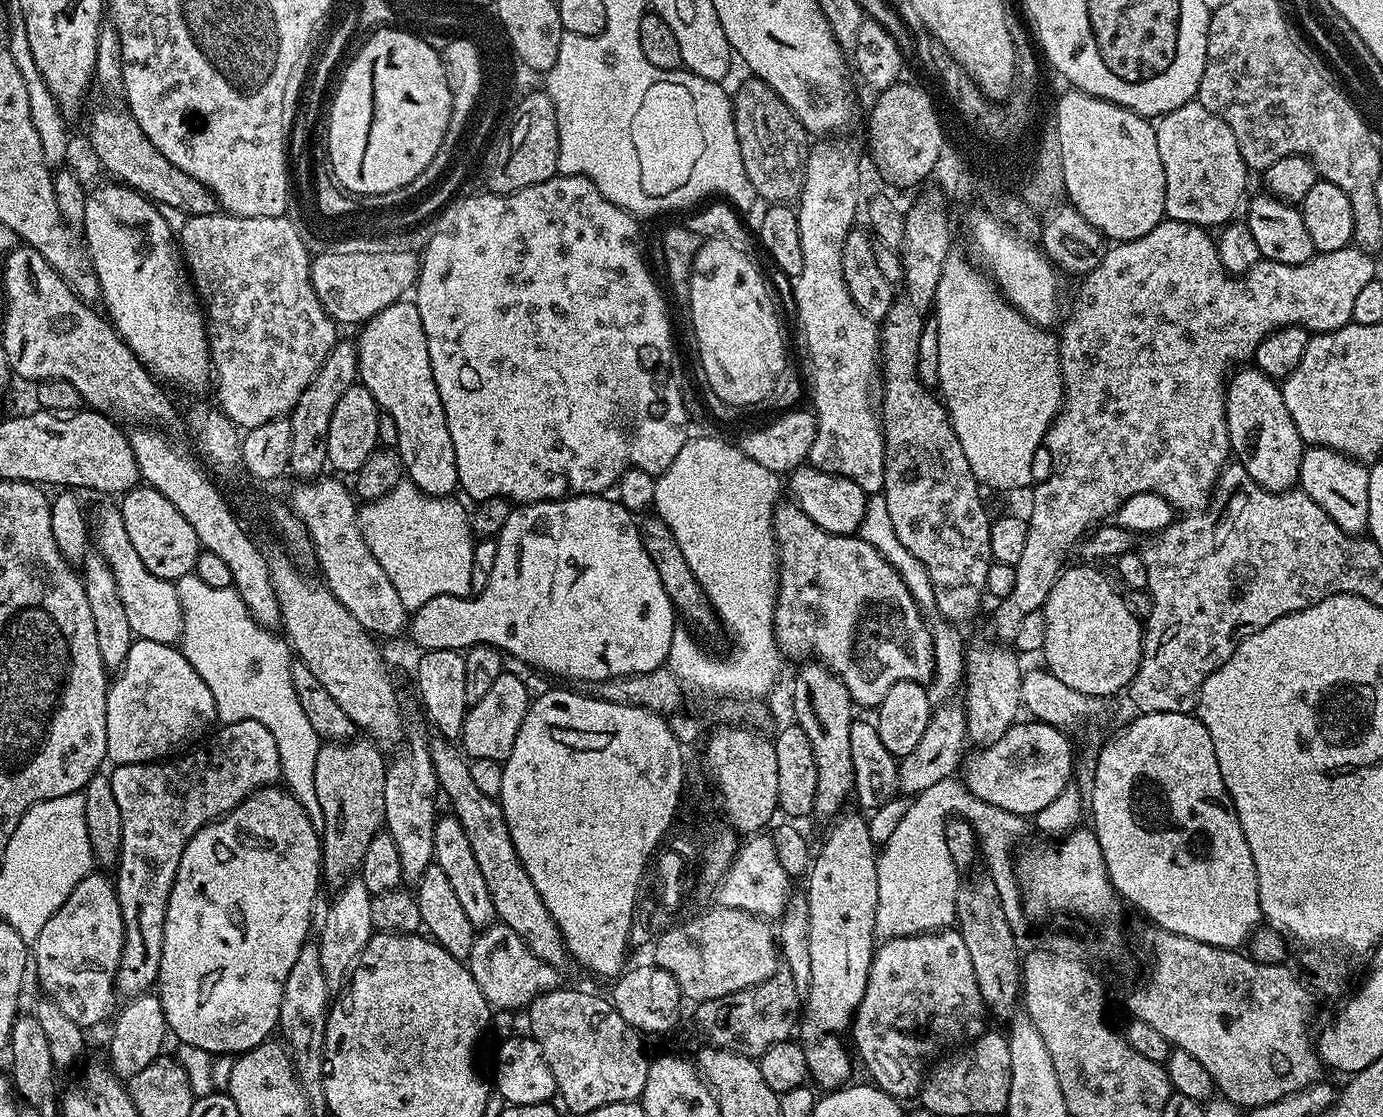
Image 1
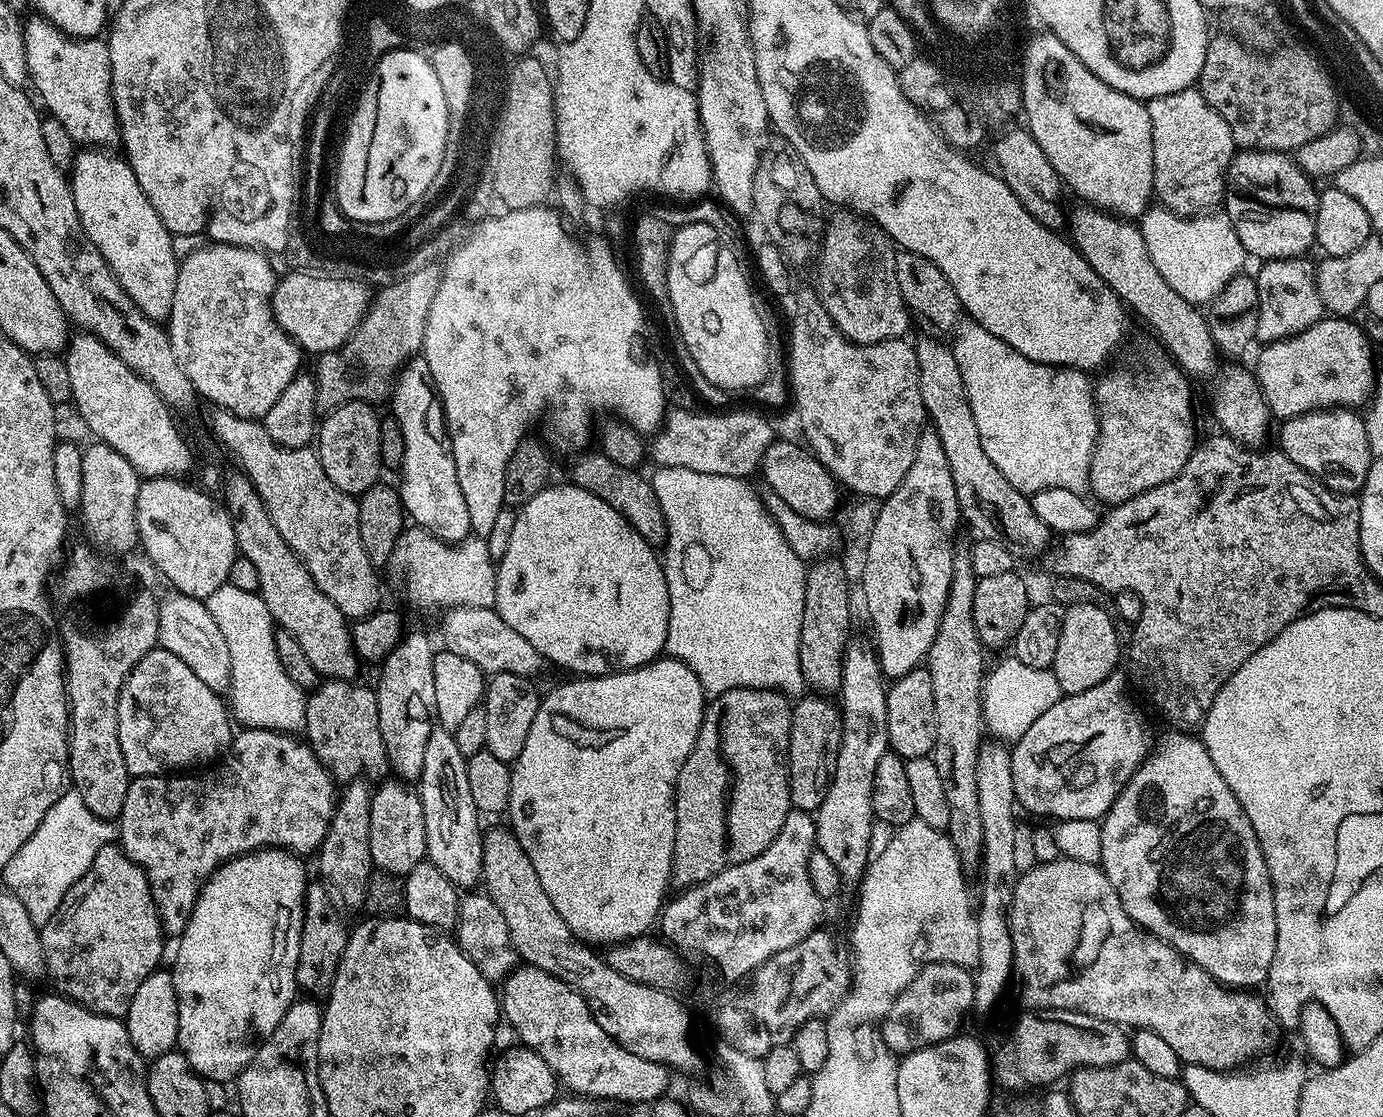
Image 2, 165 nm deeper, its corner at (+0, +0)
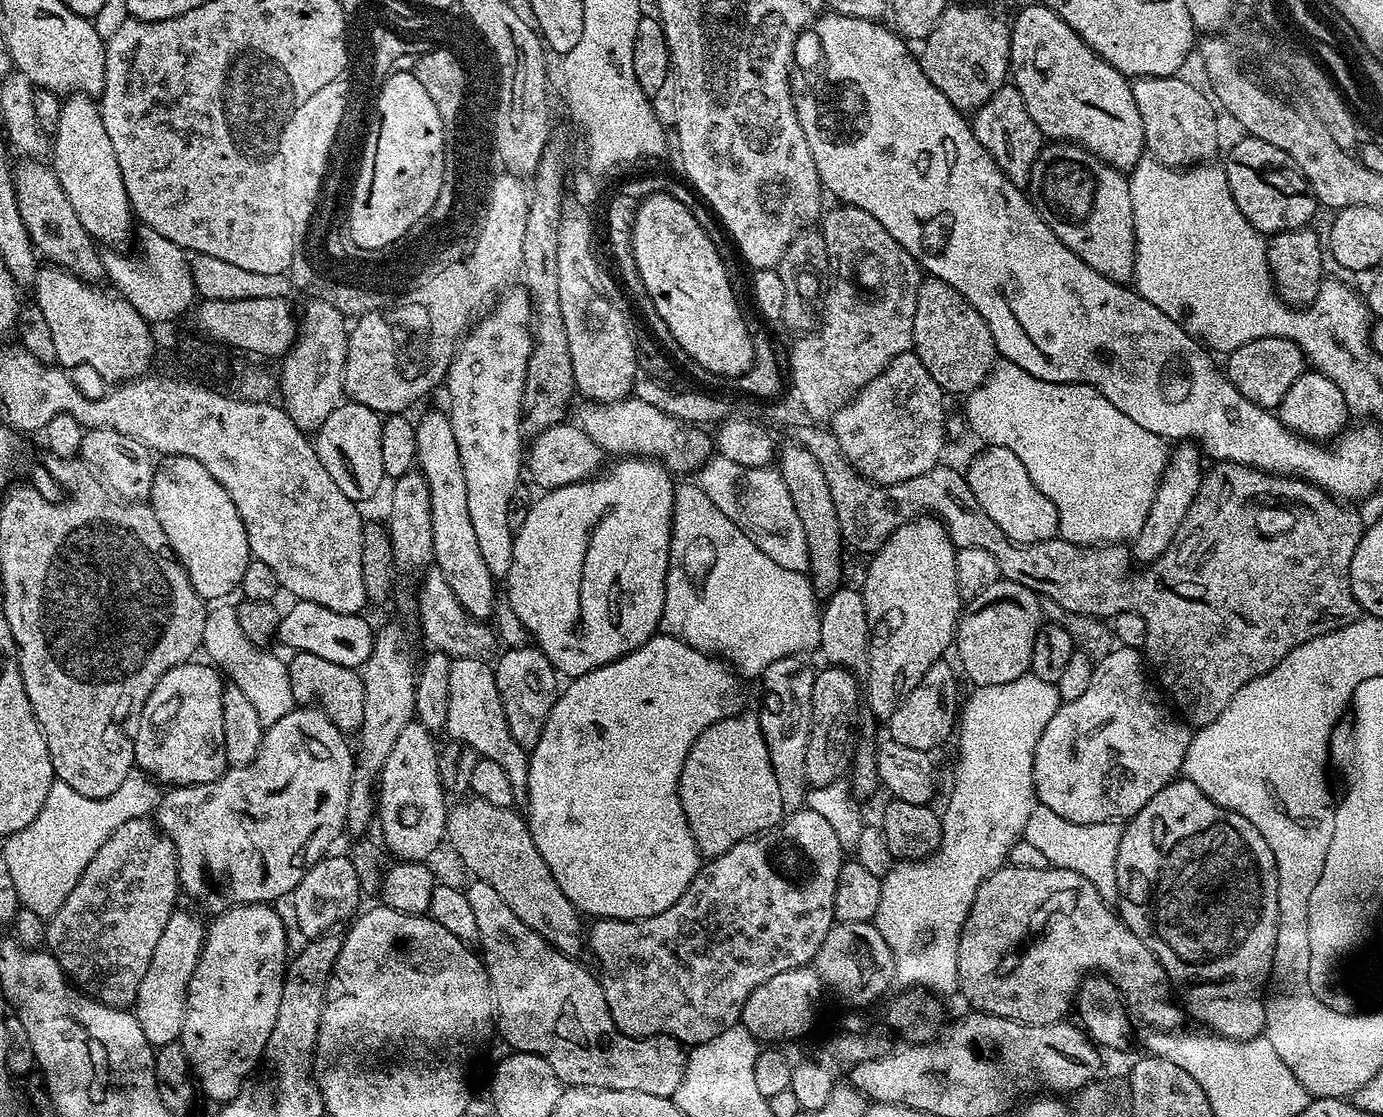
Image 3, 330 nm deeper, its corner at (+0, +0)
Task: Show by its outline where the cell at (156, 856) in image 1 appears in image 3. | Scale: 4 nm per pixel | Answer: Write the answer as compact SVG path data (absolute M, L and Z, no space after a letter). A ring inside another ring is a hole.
M296 706L286 718L278 718L278 722L267 725L264 729L264 737L258 746L258 754L249 764L229 767L224 775L214 782L205 784L191 784L185 788L169 787L161 795L160 804L156 807L154 819L160 827L160 831L165 832L170 838L170 842L176 851L176 865L178 866L178 878L180 879L180 891L186 897L197 900L200 904L205 904L212 911L212 914L219 914L224 911L226 901L224 901L224 888L220 885L220 879L228 876L228 901L229 905L237 904L263 904L265 902L276 902L279 896L291 897L292 892L302 882L306 870L314 867L322 857L329 855L332 843L341 835L345 835L346 829L346 802L350 802L350 778L352 777L352 765L354 763L353 745L348 745L349 737L334 726L319 706Z

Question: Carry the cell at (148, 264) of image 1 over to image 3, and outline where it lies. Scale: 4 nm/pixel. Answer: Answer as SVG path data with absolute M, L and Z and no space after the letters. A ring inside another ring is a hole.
M77 94L75 96L67 97L61 103L60 117L58 118L58 126L54 133L54 139L50 144L50 156L52 152L52 160L50 159L50 167L55 172L58 182L62 186L62 190L66 190L66 198L70 198L70 206L74 206L74 214L78 214L78 222L82 222L82 226L86 226L86 230L92 235L93 240L99 242L104 246L124 246L128 240L128 231L131 230L132 224L134 225L134 217L132 215L132 207L128 201L126 194L126 186L122 186L122 170L118 170L118 157L114 154L114 146L110 142L110 137L106 135L106 126L102 126L102 114L100 113L99 103L91 95Z

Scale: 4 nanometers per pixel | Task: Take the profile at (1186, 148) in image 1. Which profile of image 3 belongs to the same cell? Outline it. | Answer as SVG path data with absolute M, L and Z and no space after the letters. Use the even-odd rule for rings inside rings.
M1180 74L1141 76L1131 81L1134 103L1138 105L1138 114L1142 114L1144 123L1144 147L1151 159L1161 160L1171 168L1191 168L1211 161L1220 144L1220 128L1216 125L1217 105L1207 91L1199 92L1182 77Z

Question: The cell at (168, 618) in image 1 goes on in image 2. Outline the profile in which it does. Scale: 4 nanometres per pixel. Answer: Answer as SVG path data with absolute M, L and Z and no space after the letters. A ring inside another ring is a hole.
M172 590L169 596L159 601L160 613L158 614L158 634L160 635L159 647L165 648L174 658L182 658L210 690L217 694L224 694L232 686L232 659L230 646L226 646L226 638L222 638L222 630L218 630L218 622L210 618L207 603L195 600L186 594Z

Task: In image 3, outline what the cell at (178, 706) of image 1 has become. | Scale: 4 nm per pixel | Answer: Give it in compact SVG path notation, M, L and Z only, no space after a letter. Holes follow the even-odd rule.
M196 663L179 664L166 670L166 674L158 678L158 686L150 690L150 698L146 698L146 702L140 707L135 721L136 732L132 736L135 767L164 786L185 788L191 784L214 782L230 767L222 734L222 698L226 680L211 663Z

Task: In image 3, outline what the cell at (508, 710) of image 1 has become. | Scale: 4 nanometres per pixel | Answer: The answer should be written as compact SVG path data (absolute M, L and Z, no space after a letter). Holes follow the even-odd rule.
M535 646L510 648L501 651L499 656L500 661L495 661L494 671L502 710L506 710L506 726L510 726L514 742L530 750L538 746L538 738L542 738L542 730L546 730L546 718L550 718L550 710L562 691L562 680L546 654Z

